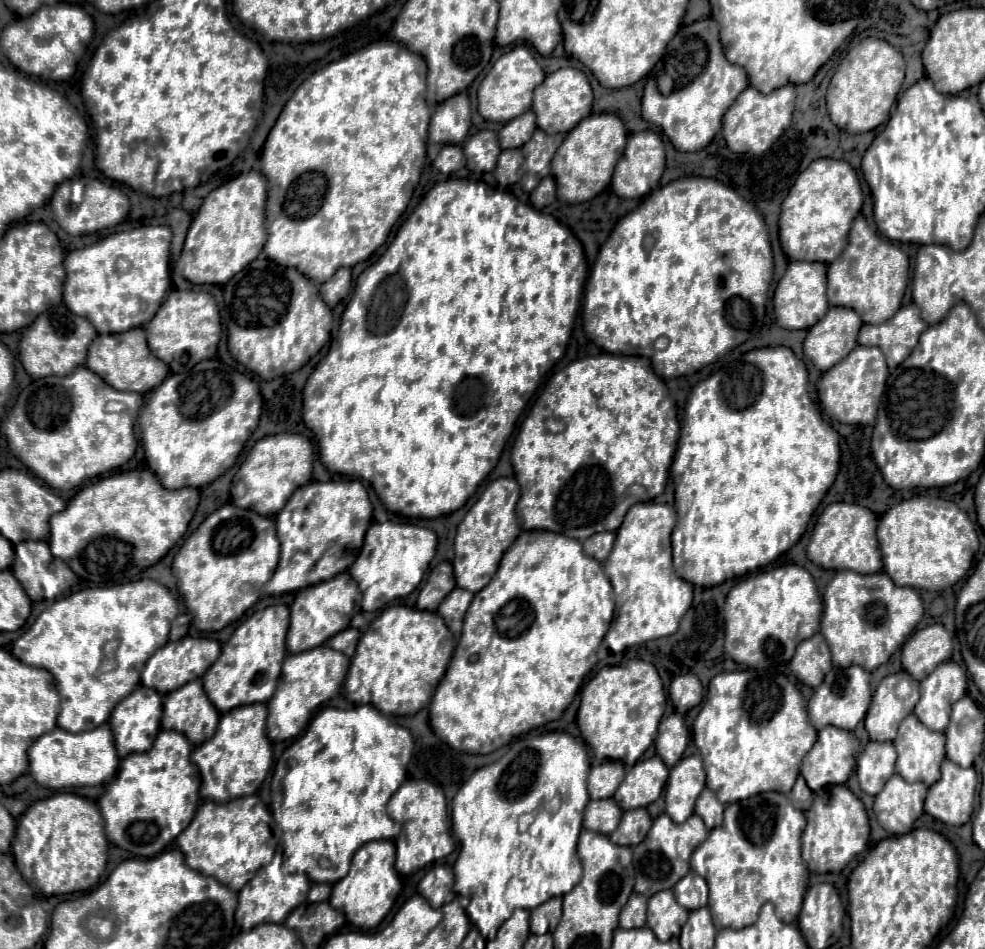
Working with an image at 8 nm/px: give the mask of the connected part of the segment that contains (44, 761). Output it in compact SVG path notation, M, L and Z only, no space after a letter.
M107 723L99 725L93 731L83 733L69 733L65 729L55 727L51 733L39 737L29 755L29 775L47 789L67 789L67 787L95 787L107 785L113 781L119 769L119 755L117 755L111 727Z

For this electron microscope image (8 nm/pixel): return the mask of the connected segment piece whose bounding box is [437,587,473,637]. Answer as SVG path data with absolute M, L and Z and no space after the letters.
M457 587L443 599L443 605L439 605L439 609L437 609L437 613L443 617L445 625L451 629L451 633L455 637L461 635L463 617L465 617L465 611L469 609L471 601L473 601L473 593Z

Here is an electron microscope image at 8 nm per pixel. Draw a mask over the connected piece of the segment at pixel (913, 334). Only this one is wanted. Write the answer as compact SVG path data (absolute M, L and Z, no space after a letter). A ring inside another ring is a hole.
M909 305L901 307L895 317L883 325L863 325L859 331L859 345L877 345L883 351L889 369L895 369L911 355L923 329L925 323L919 319L919 309Z

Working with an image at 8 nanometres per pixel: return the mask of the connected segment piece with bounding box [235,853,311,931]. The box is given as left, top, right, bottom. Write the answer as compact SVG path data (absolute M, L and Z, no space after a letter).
M277 853L275 859L263 869L259 869L259 873L239 891L239 905L235 911L235 921L243 931L249 931L255 925L261 925L267 921L283 923L287 915L307 899L309 887L311 887L311 881L305 873L285 873L283 871L281 853Z

